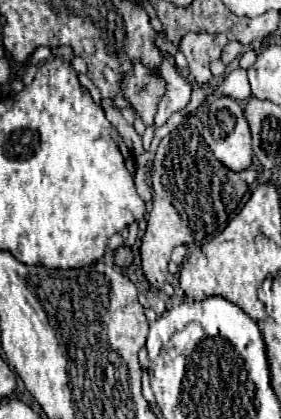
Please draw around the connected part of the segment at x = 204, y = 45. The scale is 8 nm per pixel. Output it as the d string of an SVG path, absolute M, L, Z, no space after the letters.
M189 32L183 36L179 50L185 54L193 82L207 84L213 76L209 72L209 62L221 56L221 50L227 44L227 36L209 34L209 32Z

